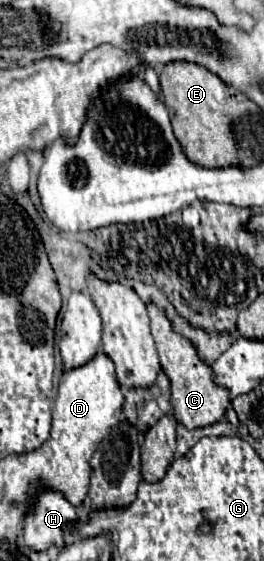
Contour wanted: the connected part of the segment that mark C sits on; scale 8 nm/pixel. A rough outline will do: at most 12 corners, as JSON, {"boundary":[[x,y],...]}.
{"boundary":[[149,305],[151,335],[187,429],[221,421],[229,391],[169,319]]}

